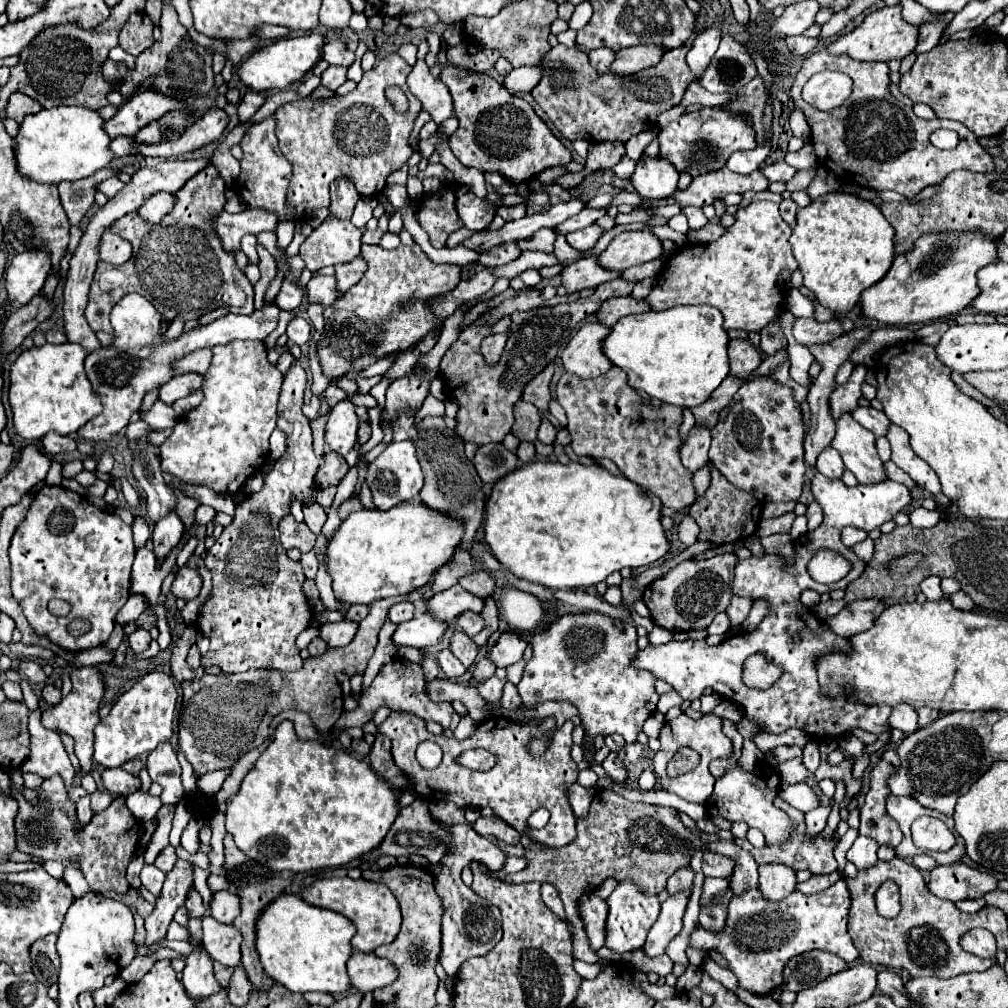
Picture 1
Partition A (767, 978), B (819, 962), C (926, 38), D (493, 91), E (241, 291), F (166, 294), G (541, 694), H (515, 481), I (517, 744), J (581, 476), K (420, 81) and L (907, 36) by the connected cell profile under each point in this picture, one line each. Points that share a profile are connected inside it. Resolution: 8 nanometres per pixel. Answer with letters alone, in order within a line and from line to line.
A
B
C
D
E F
G
H J
I
K
L

